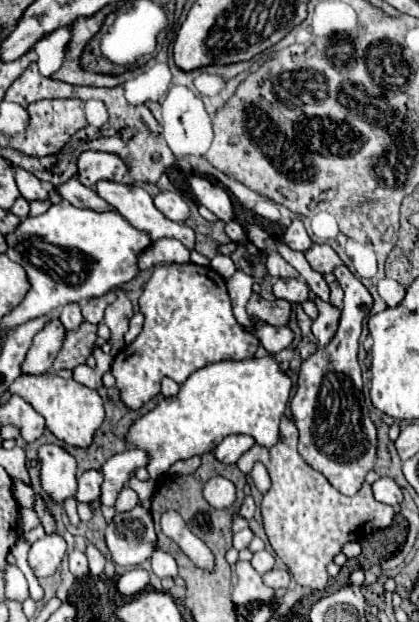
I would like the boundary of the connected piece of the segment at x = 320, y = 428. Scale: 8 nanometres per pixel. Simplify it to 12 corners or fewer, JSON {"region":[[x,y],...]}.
{"region":[[334,269],[334,339],[302,363],[298,453],[342,495],[374,467],[358,365],[372,295]]}

